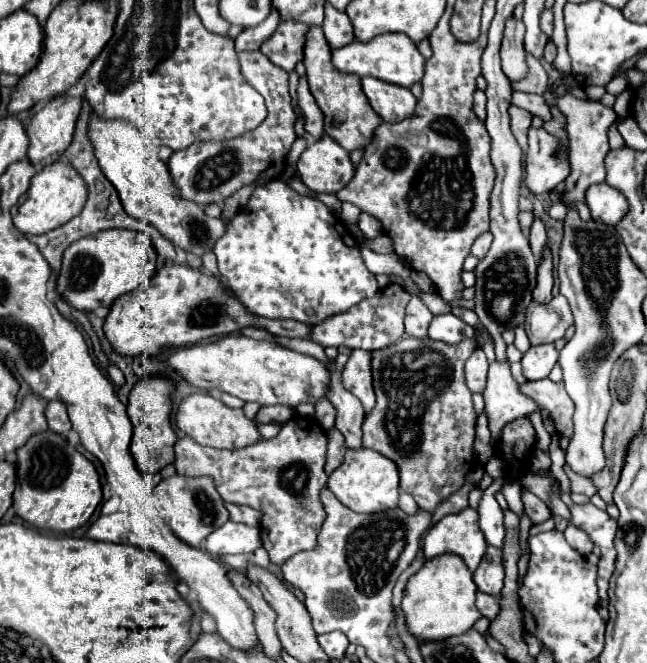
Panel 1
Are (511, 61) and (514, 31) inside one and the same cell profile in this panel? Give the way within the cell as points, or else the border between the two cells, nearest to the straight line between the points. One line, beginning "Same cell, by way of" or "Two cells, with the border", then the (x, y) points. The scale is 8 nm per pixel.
Same cell, by way of (512, 45)

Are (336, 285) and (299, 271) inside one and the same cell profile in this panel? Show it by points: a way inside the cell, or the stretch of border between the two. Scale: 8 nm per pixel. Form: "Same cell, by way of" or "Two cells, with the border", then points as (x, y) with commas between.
Same cell, by way of (303, 278)

